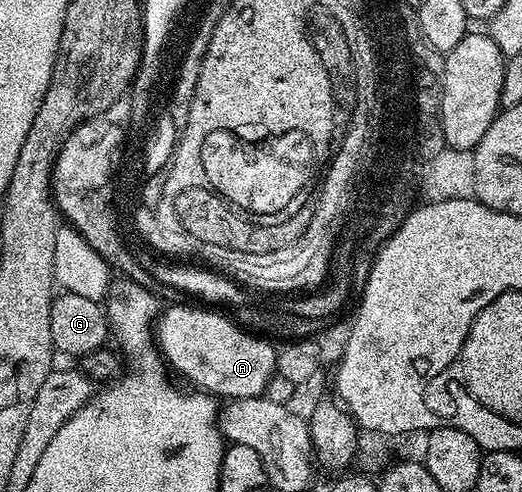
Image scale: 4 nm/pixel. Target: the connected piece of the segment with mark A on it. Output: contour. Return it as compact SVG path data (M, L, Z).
M195 304L186 306L168 306L167 309L157 317L154 323L154 342L164 353L164 358L184 378L193 382L193 387L207 392L213 396L219 396L224 400L233 398L259 398L264 393L266 384L276 373L276 351L275 345L271 346L269 340L264 336L257 336L249 332L243 326L235 326L224 314L215 314L215 309L204 308L199 310Z

